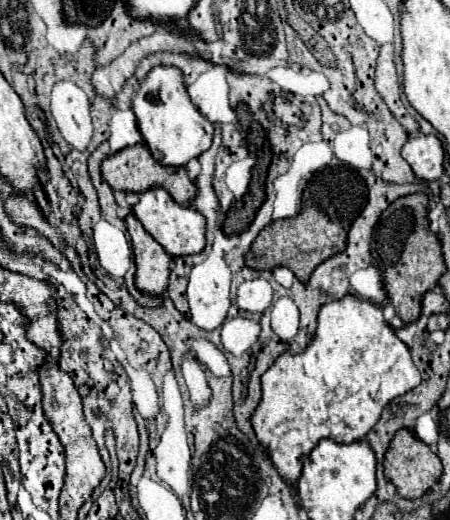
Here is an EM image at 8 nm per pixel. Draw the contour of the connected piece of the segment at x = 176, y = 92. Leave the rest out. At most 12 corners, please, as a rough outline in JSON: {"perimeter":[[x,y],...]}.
{"perimeter":[[154,66],[132,108],[164,166],[186,166],[214,126],[176,66]]}

